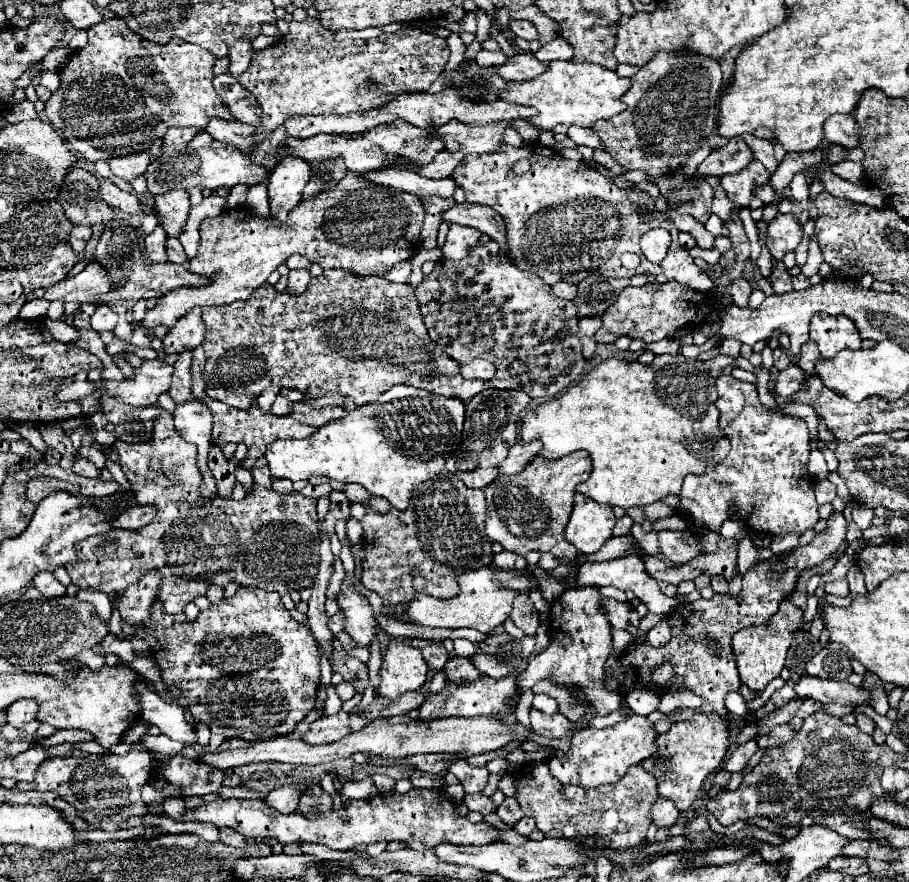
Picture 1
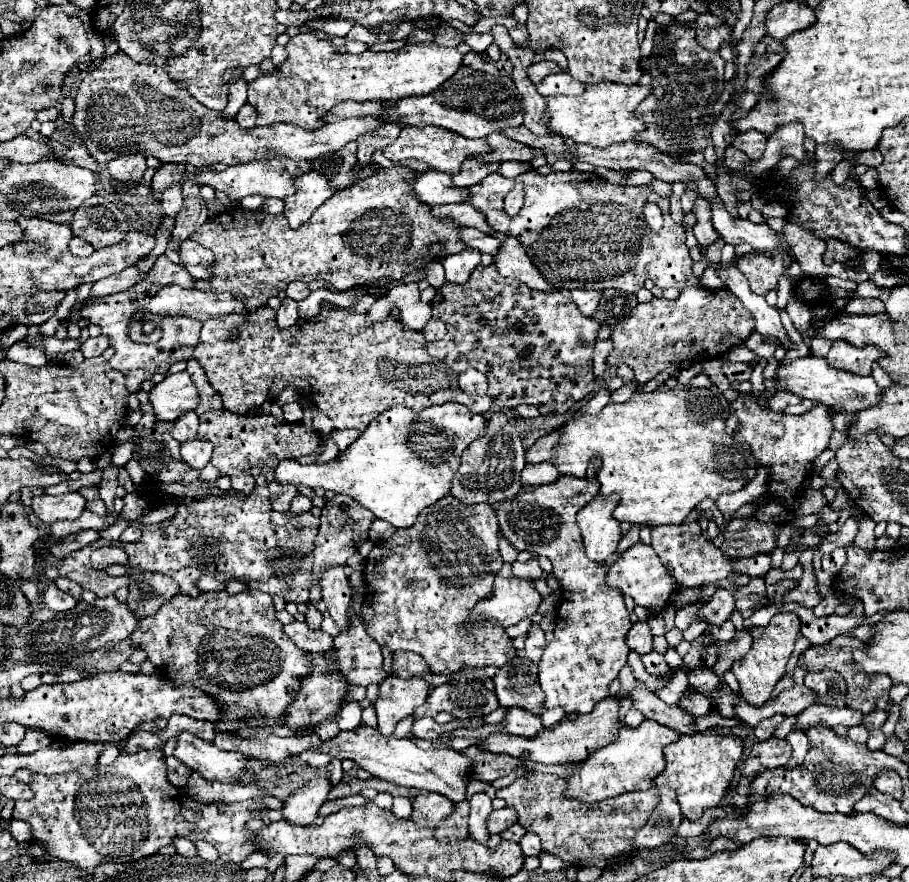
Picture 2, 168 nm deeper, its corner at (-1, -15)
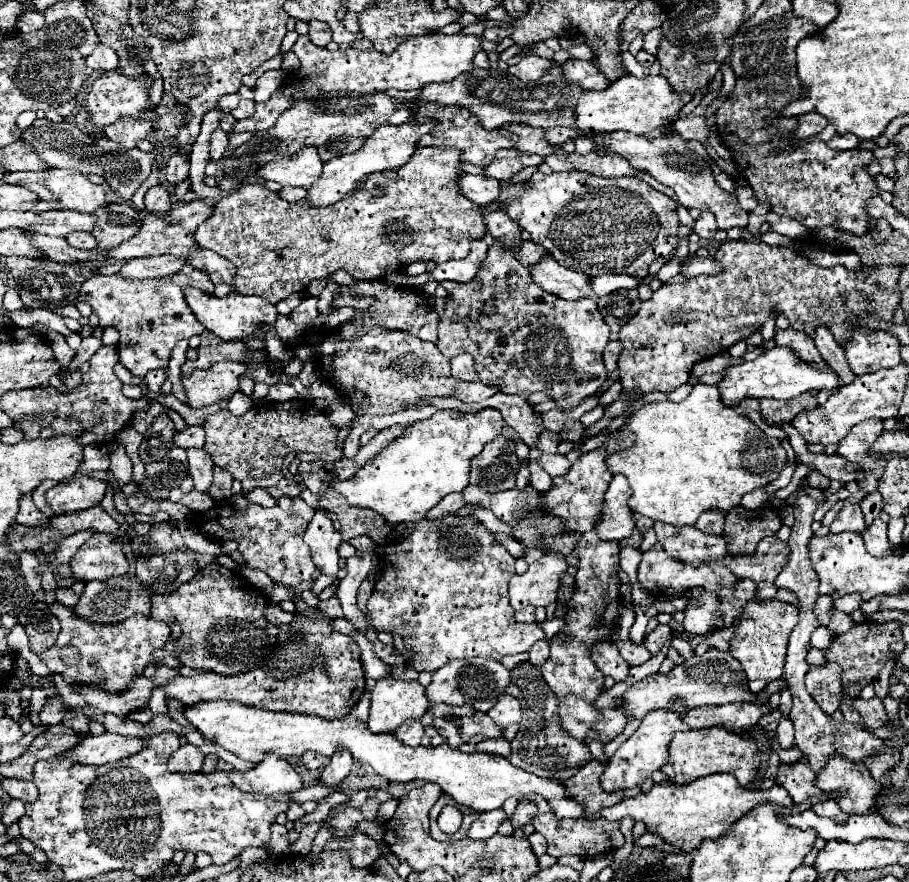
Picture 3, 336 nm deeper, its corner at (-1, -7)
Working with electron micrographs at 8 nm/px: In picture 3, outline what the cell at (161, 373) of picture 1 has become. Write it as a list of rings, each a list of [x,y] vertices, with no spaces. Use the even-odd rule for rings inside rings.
[[[216,362],[206,370],[194,370],[190,378],[182,378],[184,388],[186,388],[186,396],[188,396],[186,404],[192,406],[192,408],[204,408],[204,406],[220,402],[220,400],[230,400],[232,394],[240,392],[238,378],[242,374],[246,374],[244,362]]]

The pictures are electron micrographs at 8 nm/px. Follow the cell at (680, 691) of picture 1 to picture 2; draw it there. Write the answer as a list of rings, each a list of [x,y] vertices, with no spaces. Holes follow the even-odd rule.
[[[688,688],[688,690],[690,690],[690,694],[682,694],[680,700],[678,700],[678,706],[682,710],[692,712],[692,716],[706,716],[706,714],[710,714],[712,702],[702,692],[698,692],[698,690],[694,692],[692,688]]]

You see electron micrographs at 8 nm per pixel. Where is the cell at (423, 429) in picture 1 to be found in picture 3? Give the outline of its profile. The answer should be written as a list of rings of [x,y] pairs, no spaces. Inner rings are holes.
[[[484,408],[476,414],[462,414],[456,410],[440,410],[432,418],[414,422],[404,430],[400,438],[396,438],[388,448],[384,448],[372,462],[368,462],[356,478],[334,482],[334,490],[348,498],[352,506],[370,508],[386,518],[388,526],[398,526],[402,522],[418,522],[426,516],[430,508],[434,508],[446,494],[462,492],[468,486],[470,460],[482,452],[482,446],[496,436],[502,434],[504,418],[496,408]]]

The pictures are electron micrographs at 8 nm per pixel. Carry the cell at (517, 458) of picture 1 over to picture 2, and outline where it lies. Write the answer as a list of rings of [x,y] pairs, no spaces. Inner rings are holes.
[[[540,462],[540,464],[526,464],[524,472],[520,472],[522,486],[540,486],[540,484],[550,484],[558,478],[558,470],[550,462]]]

